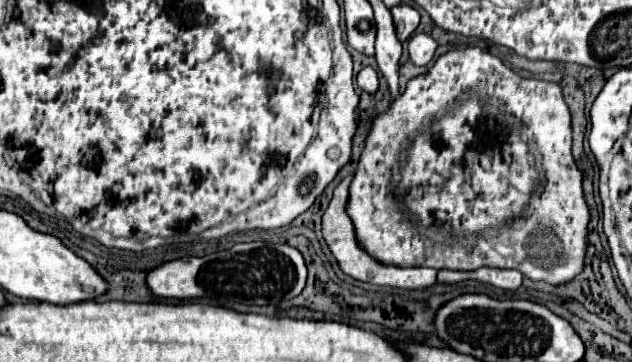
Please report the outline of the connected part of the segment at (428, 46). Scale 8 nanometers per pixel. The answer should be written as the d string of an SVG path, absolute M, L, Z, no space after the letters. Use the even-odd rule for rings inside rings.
M417 33L417 35L413 35L413 37L409 39L409 57L411 57L411 61L413 61L415 65L419 65L419 67L427 65L427 63L433 59L435 49L437 49L435 39L431 39L431 37L425 35L425 33Z

